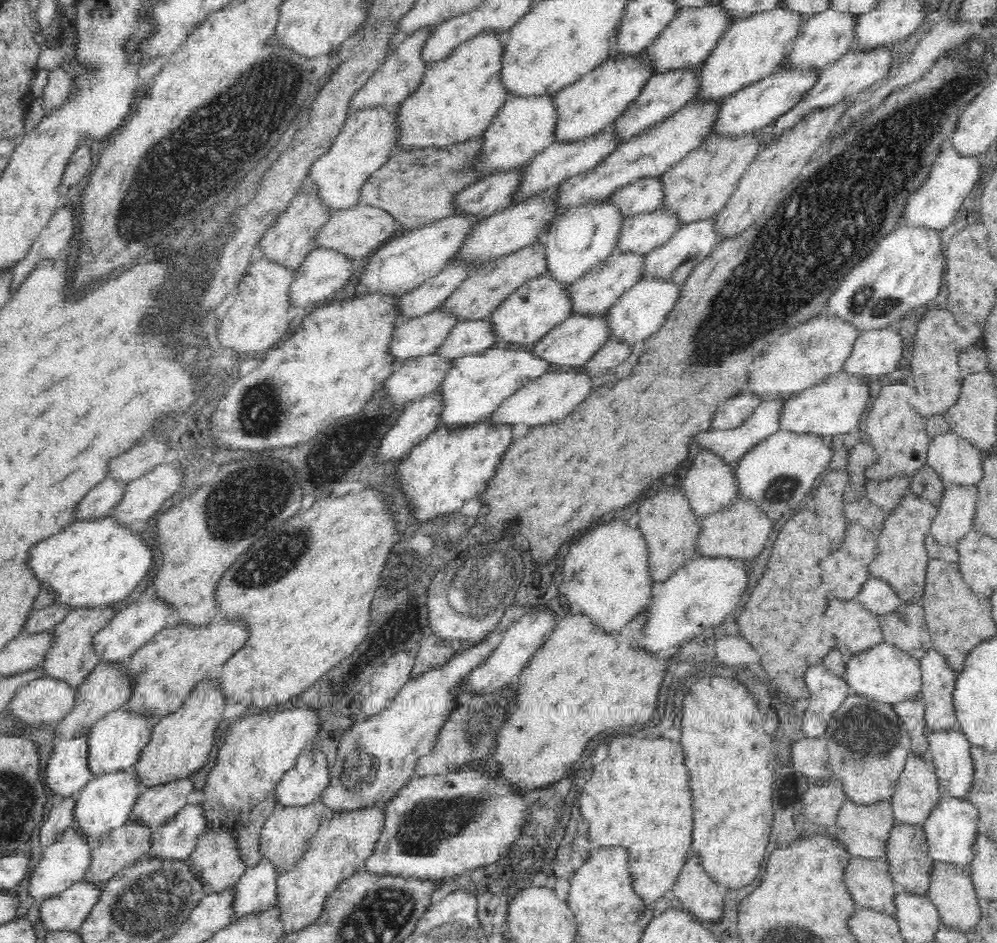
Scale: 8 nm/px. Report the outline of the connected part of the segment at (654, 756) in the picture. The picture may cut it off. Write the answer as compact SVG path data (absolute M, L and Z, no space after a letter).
M632 736L614 738L608 742L606 758L594 766L592 778L584 784L578 798L580 814L588 822L590 840L596 840L602 846L624 846L628 850L632 888L646 904L654 904L656 900L670 896L672 884L675 883L691 846L692 800L688 772L682 762L685 762L685 755L678 742L662 738L638 740Z

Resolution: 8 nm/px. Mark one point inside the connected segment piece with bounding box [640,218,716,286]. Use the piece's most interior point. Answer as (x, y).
(674, 261)

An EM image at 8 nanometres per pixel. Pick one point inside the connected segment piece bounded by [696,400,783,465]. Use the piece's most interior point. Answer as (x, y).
(728, 445)

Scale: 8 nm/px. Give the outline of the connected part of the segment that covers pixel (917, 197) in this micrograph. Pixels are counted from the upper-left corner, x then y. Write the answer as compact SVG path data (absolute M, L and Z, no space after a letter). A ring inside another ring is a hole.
M953 148L944 150L940 156L936 156L932 162L932 168L925 180L917 186L916 190L909 191L902 202L898 226L908 229L925 229L942 232L951 224L952 220L962 216L964 200L973 190L980 172L978 172L978 157L966 157L956 154Z

